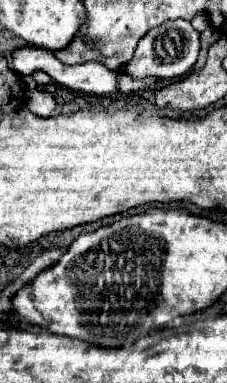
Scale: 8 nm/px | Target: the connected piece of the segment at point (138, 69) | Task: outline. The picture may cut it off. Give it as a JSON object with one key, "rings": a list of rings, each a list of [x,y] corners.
{"rings":[[[176,19],[170,23],[162,23],[162,27],[150,29],[138,43],[136,53],[128,65],[124,65],[124,73],[130,75],[132,79],[146,79],[146,77],[156,77],[156,79],[174,79],[186,75],[192,65],[198,59],[200,51],[200,35],[198,31],[190,25],[186,19]]]}

